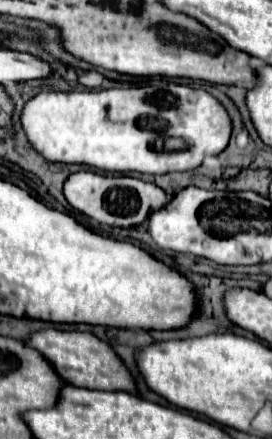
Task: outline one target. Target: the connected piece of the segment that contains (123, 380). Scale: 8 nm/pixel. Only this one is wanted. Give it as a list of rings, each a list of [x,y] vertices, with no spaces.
[[[56,328],[34,330],[30,332],[26,346],[38,350],[66,384],[94,388],[94,390],[110,390],[110,392],[126,390],[130,394],[136,394],[134,380],[130,372],[124,368],[124,364],[120,362],[120,358],[114,354],[114,350],[106,342],[98,340],[90,332],[62,332]]]

